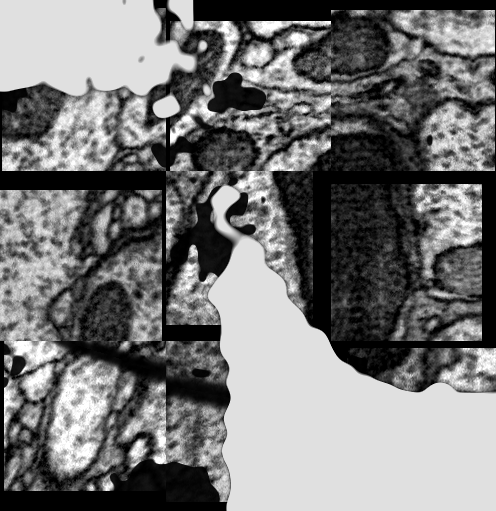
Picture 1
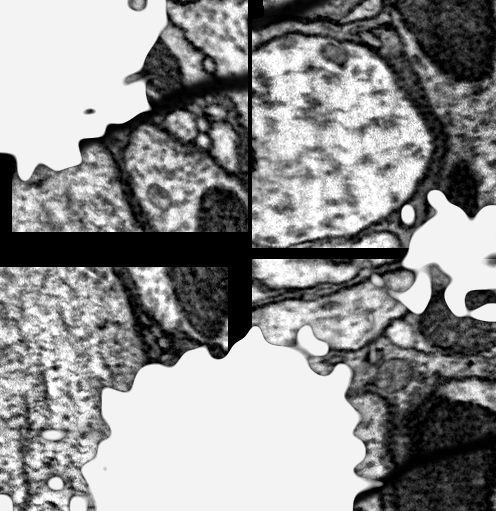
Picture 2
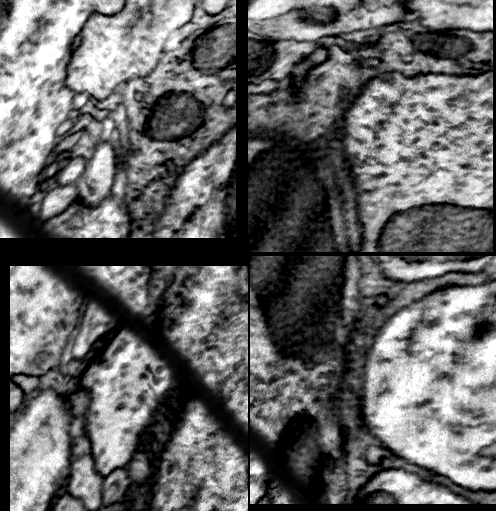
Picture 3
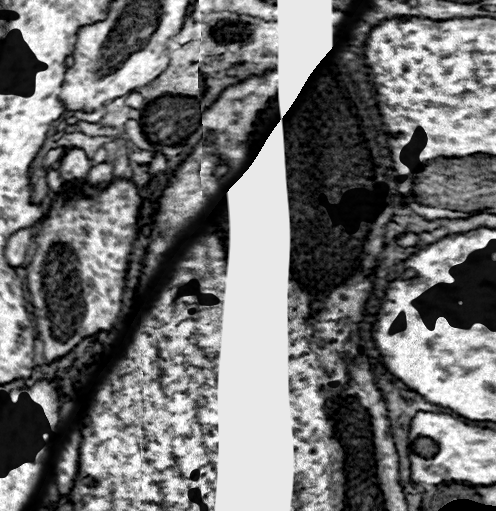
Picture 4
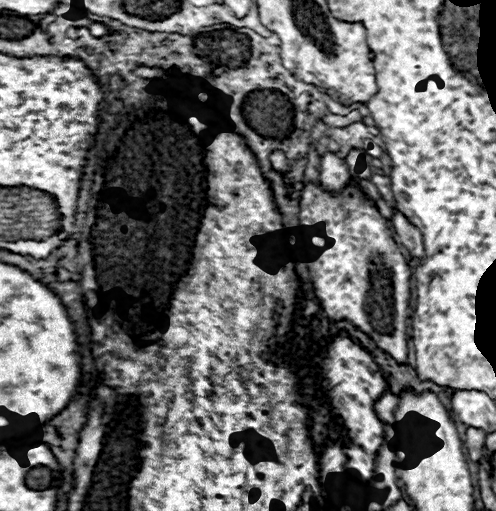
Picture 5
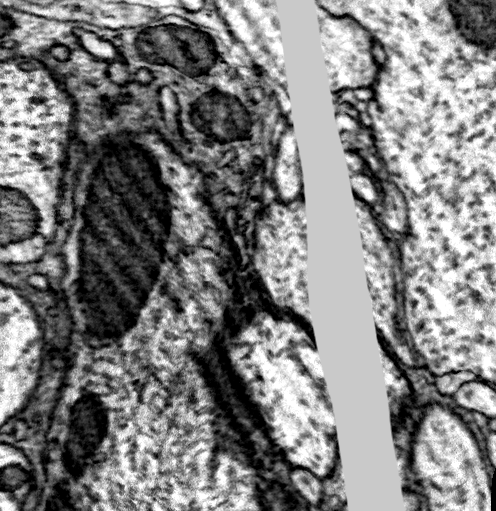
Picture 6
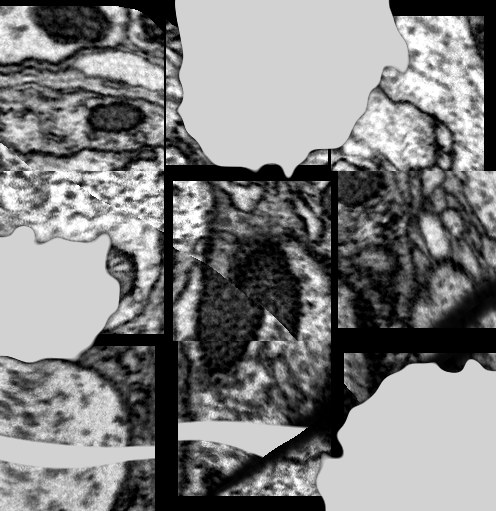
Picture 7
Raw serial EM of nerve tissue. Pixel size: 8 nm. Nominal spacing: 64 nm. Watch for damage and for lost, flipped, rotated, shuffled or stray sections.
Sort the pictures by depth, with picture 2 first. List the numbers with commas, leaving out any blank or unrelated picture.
2, 1, 4, 5, 3, 6, 7

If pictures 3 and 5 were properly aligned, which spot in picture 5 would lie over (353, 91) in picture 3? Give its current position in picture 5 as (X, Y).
(108, 75)

